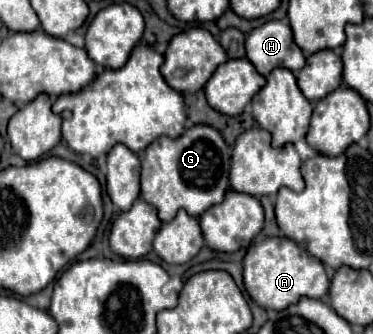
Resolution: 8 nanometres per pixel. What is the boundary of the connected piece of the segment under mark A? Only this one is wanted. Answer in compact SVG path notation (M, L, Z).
M285 236L265 238L247 250L243 260L243 280L249 296L259 306L271 310L285 310L287 306L299 302L301 296L323 298L329 290L329 278L323 264Z

